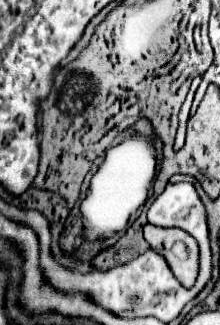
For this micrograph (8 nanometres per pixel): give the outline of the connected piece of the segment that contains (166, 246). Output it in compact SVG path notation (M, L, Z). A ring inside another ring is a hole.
M152 224L144 226L144 240L148 246L164 256L172 274L182 286L194 284L198 274L198 246L196 240L180 228L158 228Z

